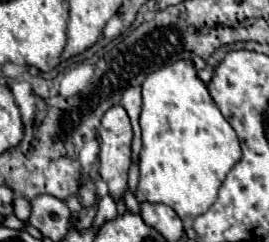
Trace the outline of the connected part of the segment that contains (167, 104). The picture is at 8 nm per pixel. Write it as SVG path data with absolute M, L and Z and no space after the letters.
M191 59L177 61L169 67L149 73L141 85L143 89L143 109L141 109L141 133L143 147L139 153L139 203L163 203L171 207L183 221L205 213L221 187L229 169L239 161L241 147L233 127L221 115L217 103L209 95L207 85L197 77L197 69Z

